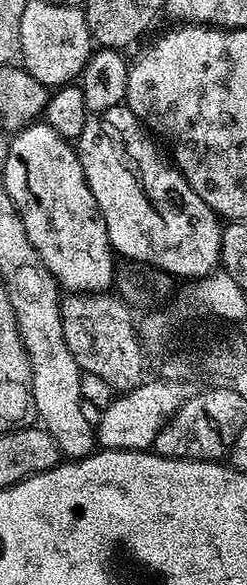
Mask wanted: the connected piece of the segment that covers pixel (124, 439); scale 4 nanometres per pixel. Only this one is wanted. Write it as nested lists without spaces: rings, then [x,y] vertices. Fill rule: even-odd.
[[[148,379],[141,386],[137,386],[137,390],[116,395],[110,407],[103,409],[101,422],[95,427],[95,439],[100,449],[141,452],[154,445],[157,434],[161,434],[173,414],[177,414],[189,399],[186,383],[156,379]]]

